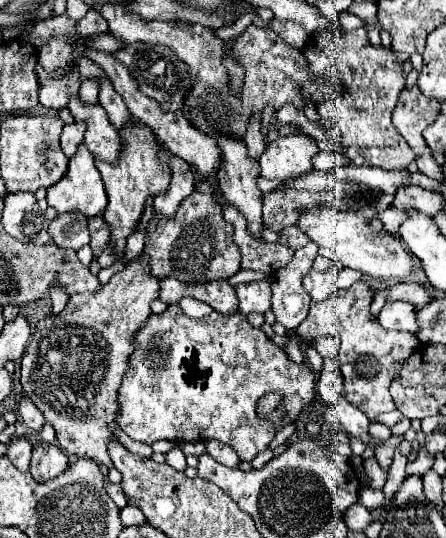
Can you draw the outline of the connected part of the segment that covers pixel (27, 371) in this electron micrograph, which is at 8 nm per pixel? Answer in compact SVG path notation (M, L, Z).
M140 255L138 259L126 263L124 271L114 275L100 291L96 293L78 293L70 297L62 315L44 317L36 323L34 333L30 335L26 353L22 357L22 387L28 399L44 413L46 421L56 429L58 445L64 453L76 457L90 457L100 465L112 467L112 459L108 457L108 437L114 437L108 431L108 423L116 421L118 405L116 393L128 367L128 357L132 353L132 341L136 329L144 325L150 317L150 303L156 299L158 291L158 277L152 277L148 269L148 257Z

